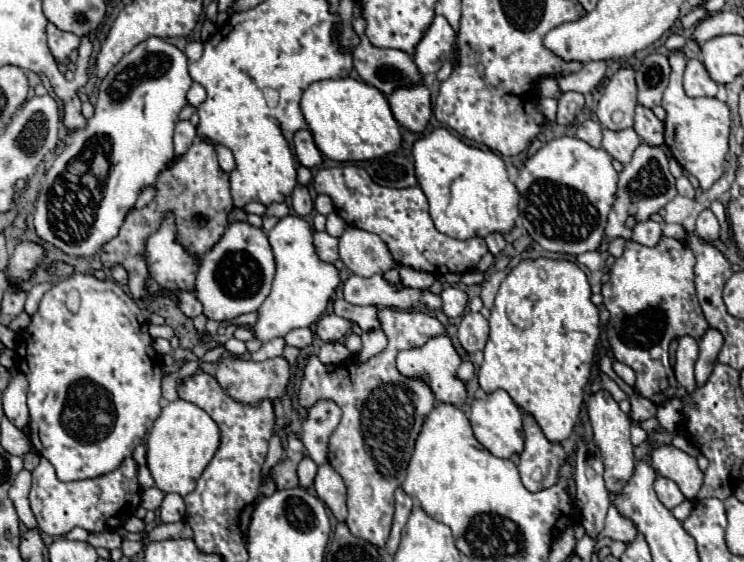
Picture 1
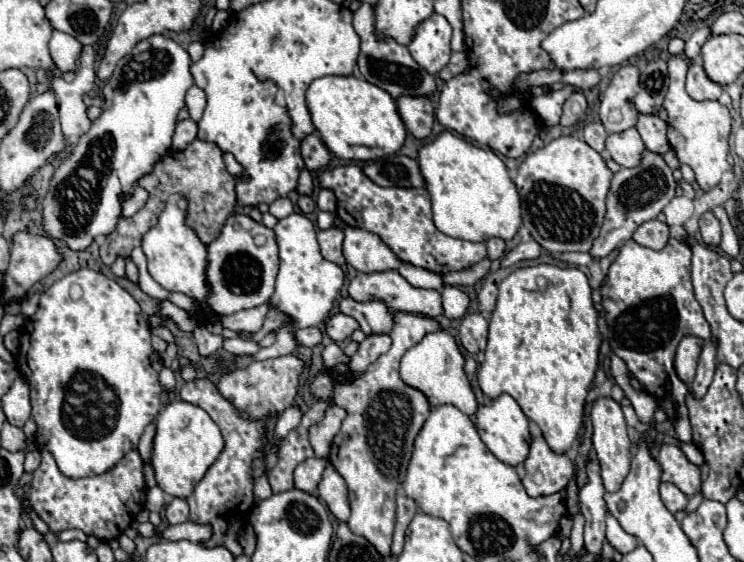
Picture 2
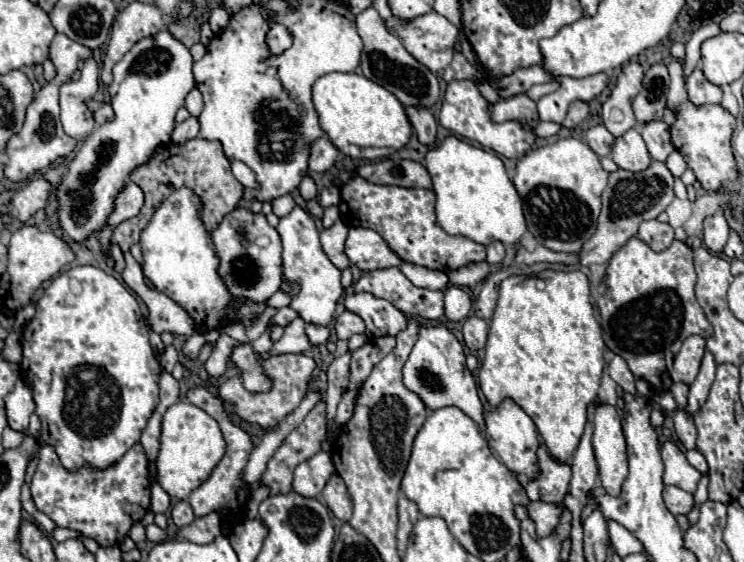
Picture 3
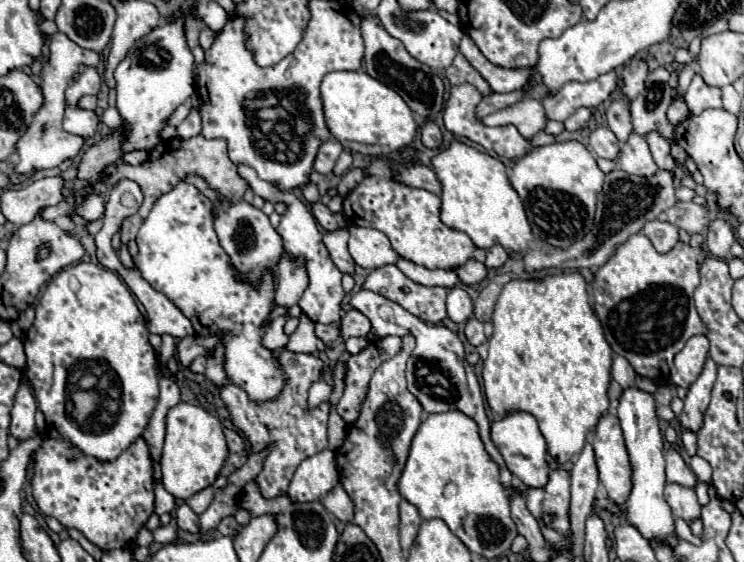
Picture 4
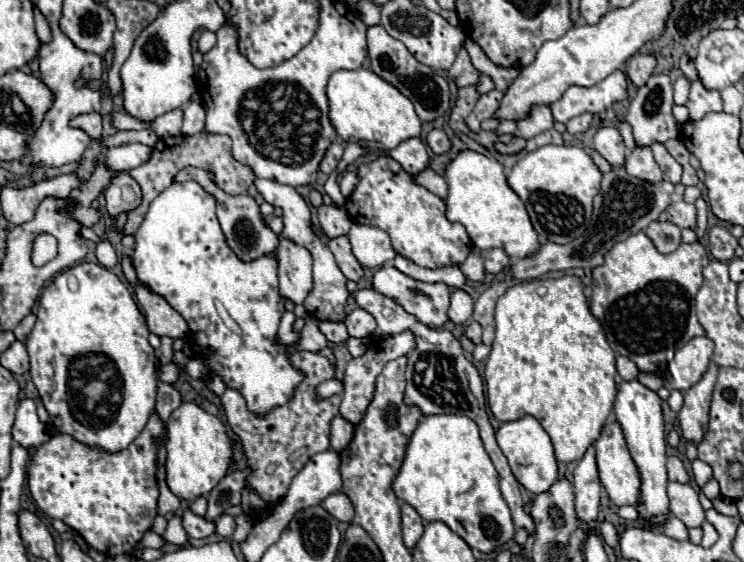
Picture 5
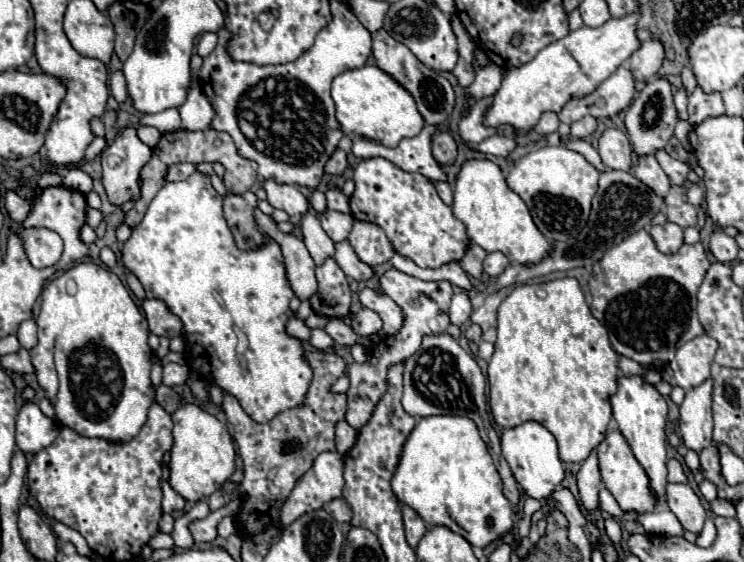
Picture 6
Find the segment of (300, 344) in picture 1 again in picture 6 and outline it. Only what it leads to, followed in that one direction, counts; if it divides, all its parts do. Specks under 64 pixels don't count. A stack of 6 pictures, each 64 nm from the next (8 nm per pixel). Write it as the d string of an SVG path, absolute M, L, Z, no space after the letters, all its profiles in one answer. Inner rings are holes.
M328 320L326 322L326 326L324 326L324 330L328 332L328 336L336 342L336 344L342 344L342 346L352 346L352 344L356 344L356 342L360 342L360 344L364 344L364 346L370 346L372 342L376 342L376 340L380 340L378 336L372 336L372 338L362 338L362 336L356 336L354 332L352 332L352 328L348 328L348 324L344 324L342 320Z

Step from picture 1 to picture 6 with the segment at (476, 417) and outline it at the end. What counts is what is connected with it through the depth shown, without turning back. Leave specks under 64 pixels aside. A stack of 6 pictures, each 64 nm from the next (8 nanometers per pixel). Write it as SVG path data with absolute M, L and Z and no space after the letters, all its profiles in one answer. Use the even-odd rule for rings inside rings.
M528 420L520 426L506 428L500 436L502 456L508 460L516 482L524 488L524 492L536 500L544 500L552 494L552 490L564 480L564 468L558 458L558 446L554 436L538 422Z

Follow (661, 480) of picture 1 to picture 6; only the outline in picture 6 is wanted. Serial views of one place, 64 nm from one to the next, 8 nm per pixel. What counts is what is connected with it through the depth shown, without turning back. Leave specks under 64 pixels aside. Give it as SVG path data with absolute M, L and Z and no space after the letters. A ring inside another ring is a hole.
M668 484L668 508L676 514L684 530L702 532L706 510L700 502L700 498L694 494L694 490L688 484Z

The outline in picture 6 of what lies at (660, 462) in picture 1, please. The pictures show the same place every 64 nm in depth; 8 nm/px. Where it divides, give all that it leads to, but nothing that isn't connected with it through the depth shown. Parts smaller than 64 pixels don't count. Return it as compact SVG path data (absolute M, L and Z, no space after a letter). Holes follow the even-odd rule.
M668 460L668 482L686 482L686 474L678 460Z

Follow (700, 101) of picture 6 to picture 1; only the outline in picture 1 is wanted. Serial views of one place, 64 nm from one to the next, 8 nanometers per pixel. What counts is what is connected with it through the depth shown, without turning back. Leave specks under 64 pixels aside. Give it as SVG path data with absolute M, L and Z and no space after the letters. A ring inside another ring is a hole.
M690 58L684 72L684 90L692 98L700 96L716 96L718 84L708 76L704 64L696 58Z

